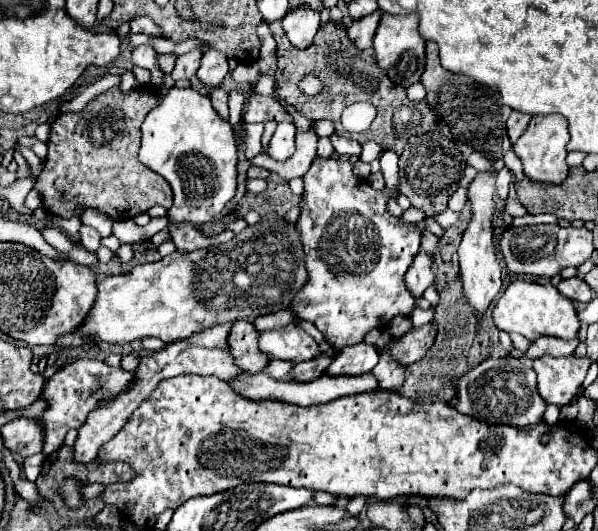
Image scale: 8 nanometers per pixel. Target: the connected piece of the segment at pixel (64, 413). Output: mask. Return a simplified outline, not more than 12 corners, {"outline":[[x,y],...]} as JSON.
{"outline":[[78,359],[56,371],[40,395],[42,453],[68,429],[128,391],[134,373]]}

